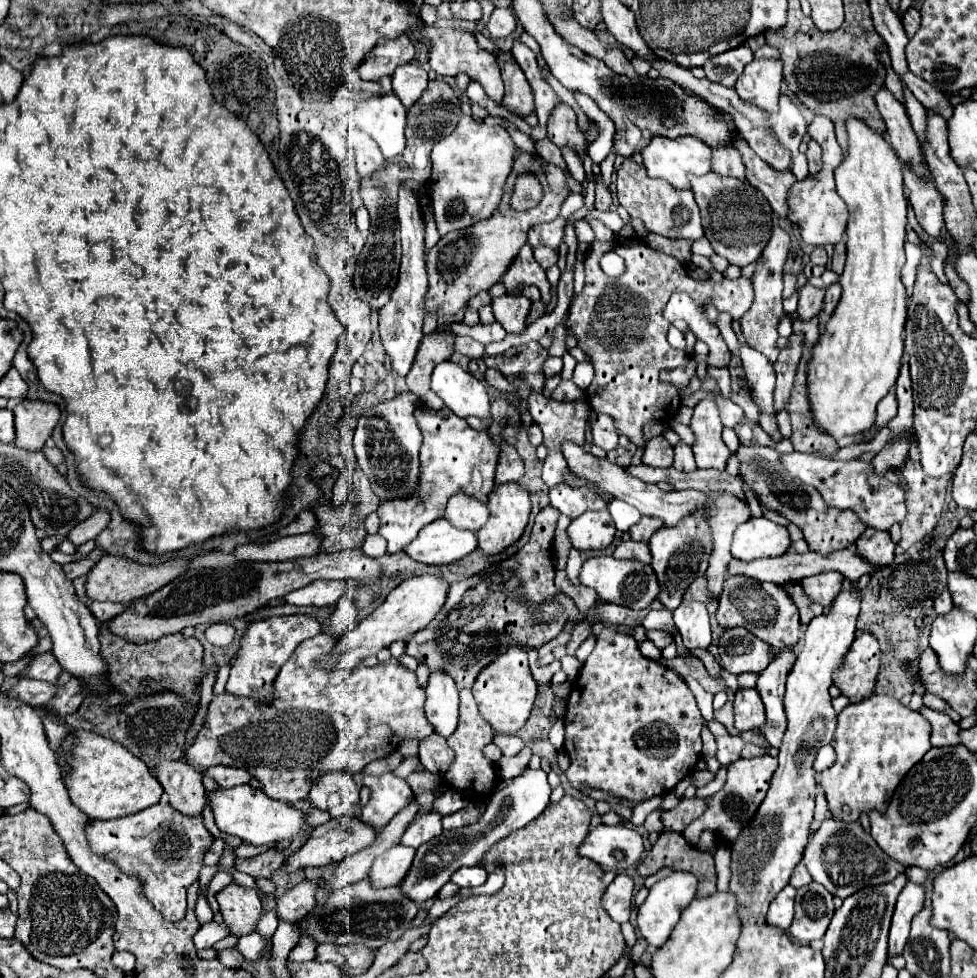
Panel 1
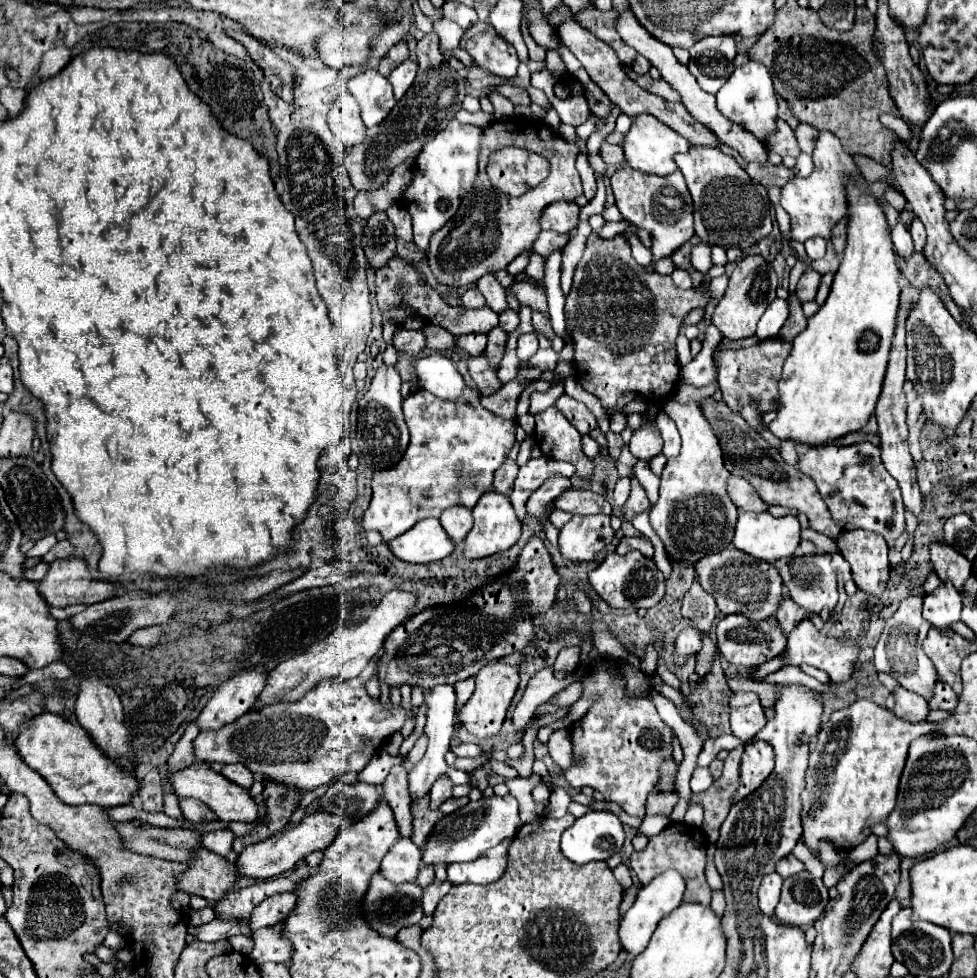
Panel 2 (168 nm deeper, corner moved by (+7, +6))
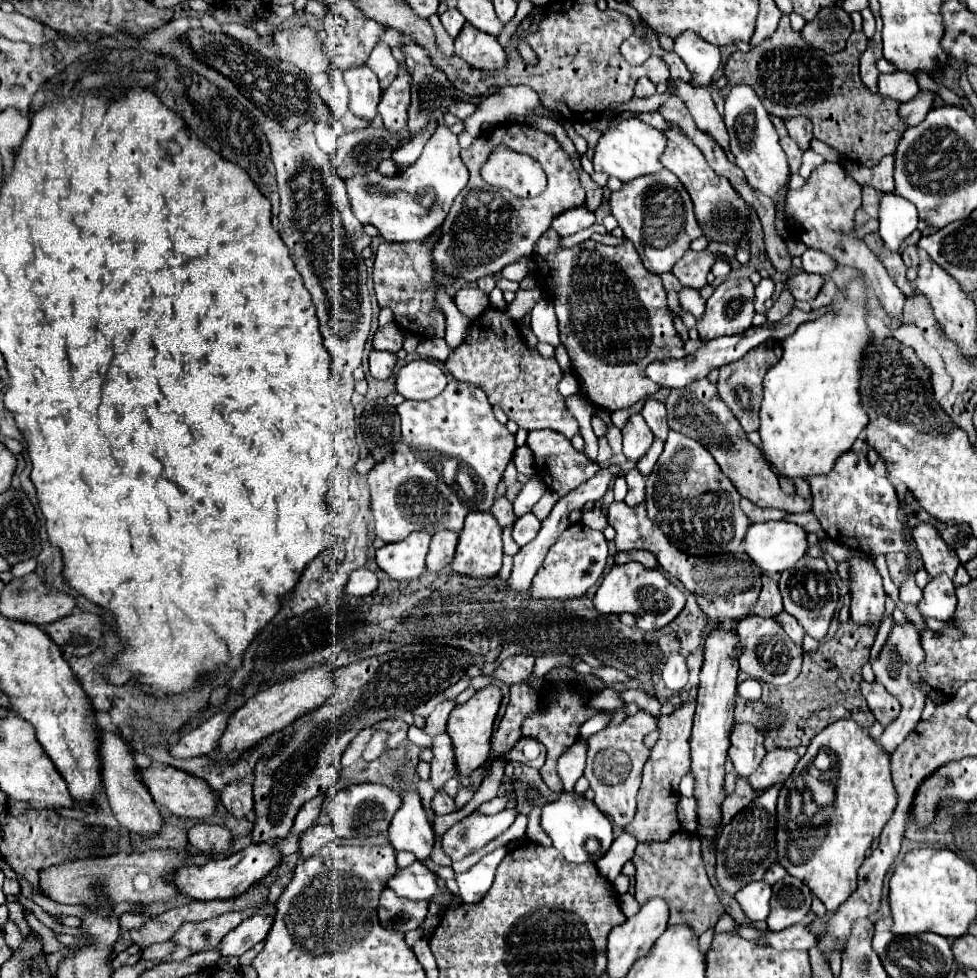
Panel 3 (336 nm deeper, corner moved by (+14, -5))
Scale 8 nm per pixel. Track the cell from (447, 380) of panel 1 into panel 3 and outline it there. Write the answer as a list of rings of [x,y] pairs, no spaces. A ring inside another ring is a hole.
[[[415,359],[399,367],[395,375],[395,391],[405,399],[423,401],[437,397],[447,385],[447,375],[443,369],[425,359]]]

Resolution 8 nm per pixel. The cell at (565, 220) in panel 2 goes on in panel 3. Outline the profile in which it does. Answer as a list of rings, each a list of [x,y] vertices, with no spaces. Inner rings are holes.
[[[577,207],[577,209],[569,209],[565,213],[561,213],[557,219],[553,219],[553,229],[561,235],[561,237],[569,237],[585,227],[591,227],[595,223],[595,213],[585,209],[585,207]]]

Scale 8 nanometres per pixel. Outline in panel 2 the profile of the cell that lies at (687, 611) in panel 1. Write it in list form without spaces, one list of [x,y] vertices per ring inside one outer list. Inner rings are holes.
[[[686,626],[686,628],[678,634],[674,646],[676,646],[676,664],[684,664],[690,656],[694,656],[696,652],[702,650],[700,632],[698,632],[694,626]]]

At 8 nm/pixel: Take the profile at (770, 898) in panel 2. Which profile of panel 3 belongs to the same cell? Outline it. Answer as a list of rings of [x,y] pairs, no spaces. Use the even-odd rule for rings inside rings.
[[[753,881],[741,887],[735,893],[735,901],[741,905],[745,915],[751,921],[765,921],[769,915],[769,899],[771,899],[771,885],[765,881]]]

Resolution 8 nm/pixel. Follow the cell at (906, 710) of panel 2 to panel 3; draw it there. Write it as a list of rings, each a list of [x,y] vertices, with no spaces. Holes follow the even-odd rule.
[[[861,681],[861,693],[867,699],[867,705],[871,709],[871,713],[875,715],[875,719],[887,727],[901,711],[901,703],[897,701],[897,697],[893,697],[881,683],[873,681]]]

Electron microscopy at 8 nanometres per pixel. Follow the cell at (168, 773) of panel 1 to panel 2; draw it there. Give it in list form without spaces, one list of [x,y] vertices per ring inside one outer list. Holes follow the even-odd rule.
[[[178,798],[178,806],[180,806],[184,818],[190,822],[212,822],[212,820],[216,820],[216,814],[196,798]]]

